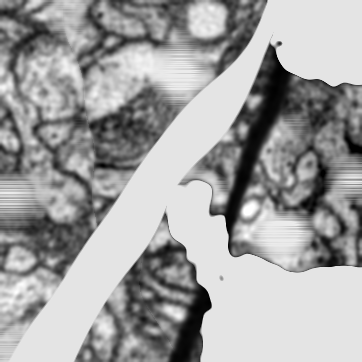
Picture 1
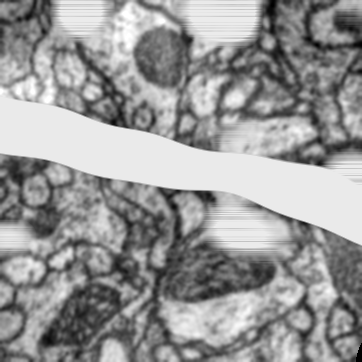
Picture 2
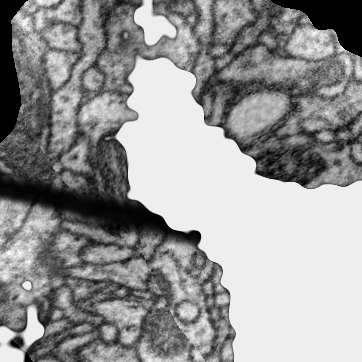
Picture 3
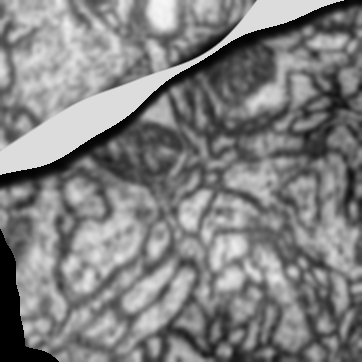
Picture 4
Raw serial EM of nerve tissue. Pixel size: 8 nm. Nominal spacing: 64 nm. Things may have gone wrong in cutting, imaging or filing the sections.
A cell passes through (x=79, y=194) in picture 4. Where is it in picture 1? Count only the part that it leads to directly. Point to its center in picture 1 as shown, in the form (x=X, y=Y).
(x=112, y=183)

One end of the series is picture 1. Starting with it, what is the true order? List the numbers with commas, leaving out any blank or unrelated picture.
1, 2, 3, 4

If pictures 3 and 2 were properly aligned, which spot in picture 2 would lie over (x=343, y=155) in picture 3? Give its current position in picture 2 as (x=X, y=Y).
(x=48, y=354)

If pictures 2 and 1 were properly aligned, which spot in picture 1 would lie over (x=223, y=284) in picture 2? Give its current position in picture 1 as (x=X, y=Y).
(x=123, y=120)

